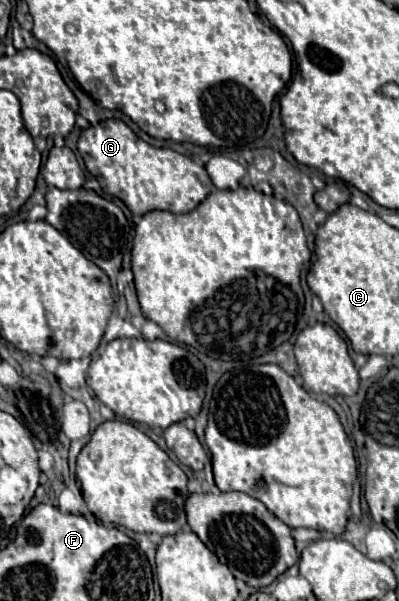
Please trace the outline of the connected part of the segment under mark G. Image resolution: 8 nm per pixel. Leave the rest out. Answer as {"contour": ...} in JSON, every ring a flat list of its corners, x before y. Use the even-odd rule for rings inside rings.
{"contour":[[106,120,86,128,78,140,78,150,88,172,102,182,110,196,120,198,132,214,146,214,152,210,186,214,214,190,202,164,174,150,146,144,122,120]]}

